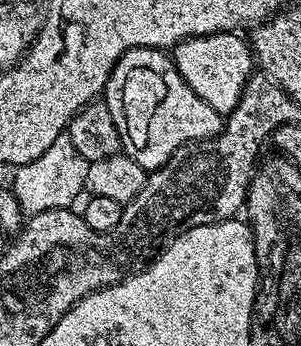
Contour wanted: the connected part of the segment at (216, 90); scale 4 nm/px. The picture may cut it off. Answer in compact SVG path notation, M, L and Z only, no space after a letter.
M238 32L225 34L205 34L195 38L185 38L172 48L172 57L180 76L194 89L196 96L208 104L217 114L223 116L233 112L240 96L244 92L244 84L250 75L255 73L254 52L249 41Z

